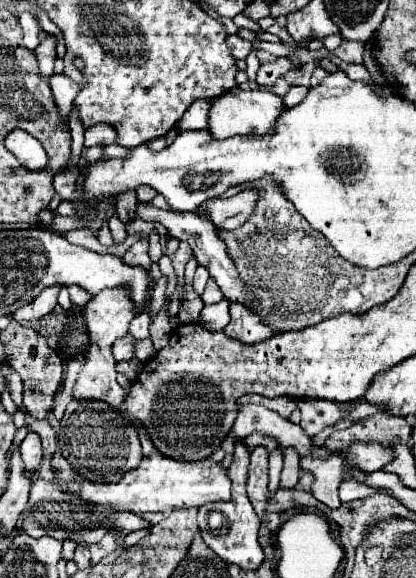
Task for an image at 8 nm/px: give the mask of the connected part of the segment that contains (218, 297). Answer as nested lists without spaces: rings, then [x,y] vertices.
[[[210,277],[208,287],[206,287],[206,291],[202,293],[202,303],[204,303],[204,305],[212,305],[212,303],[218,303],[218,301],[222,301],[222,299],[224,299],[224,295],[222,295],[220,287],[218,287],[216,281]]]

